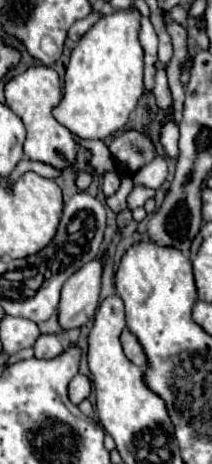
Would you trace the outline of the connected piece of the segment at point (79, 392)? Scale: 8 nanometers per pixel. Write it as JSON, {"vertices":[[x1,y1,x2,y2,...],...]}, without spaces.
{"vertices":[[76,375,68,385,68,397,74,405,78,405,82,399,90,395,90,379,86,375]]}

